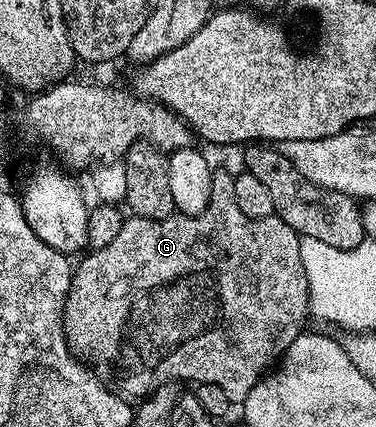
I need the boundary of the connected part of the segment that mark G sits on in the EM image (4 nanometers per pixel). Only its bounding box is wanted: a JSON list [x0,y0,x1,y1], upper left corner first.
[63,167,310,403]

